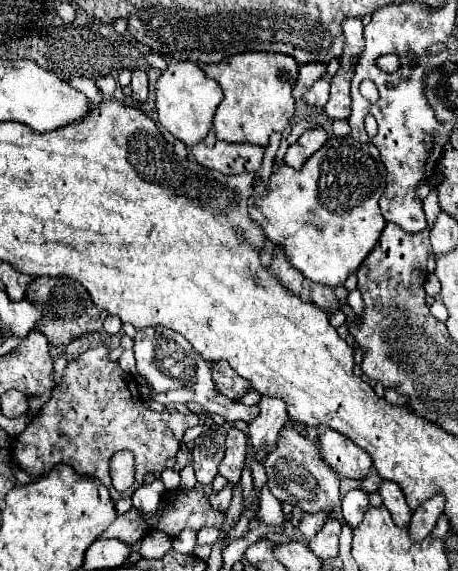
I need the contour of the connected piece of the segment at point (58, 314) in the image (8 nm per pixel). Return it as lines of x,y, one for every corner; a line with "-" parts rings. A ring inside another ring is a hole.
38,277
28,285
26,289
26,299
32,303
38,303
44,307
44,317
38,323
38,331
42,331
52,345
68,345
74,337
80,337
84,333
100,331
104,317
104,309
98,309
88,291
74,279
70,277

